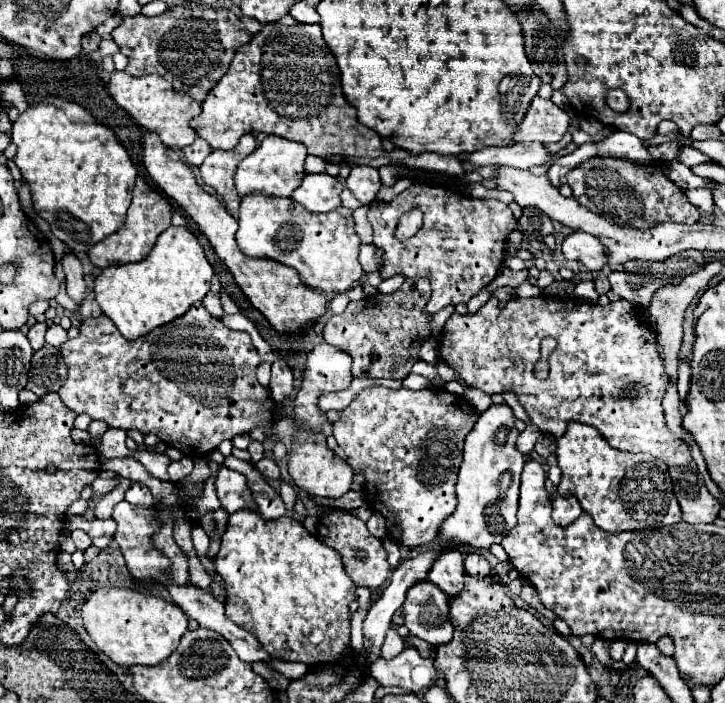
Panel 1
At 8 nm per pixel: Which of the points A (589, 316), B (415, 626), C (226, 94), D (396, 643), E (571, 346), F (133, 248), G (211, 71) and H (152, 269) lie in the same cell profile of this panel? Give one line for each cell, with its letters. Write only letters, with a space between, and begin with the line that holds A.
A E
B
C
D
F
G
H

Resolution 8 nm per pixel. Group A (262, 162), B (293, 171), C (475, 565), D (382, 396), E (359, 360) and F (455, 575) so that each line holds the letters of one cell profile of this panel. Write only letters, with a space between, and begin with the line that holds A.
A B
C
D
E
F

